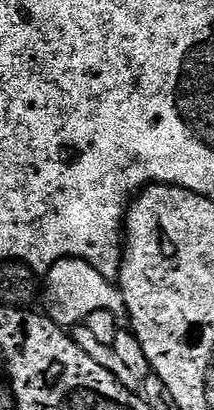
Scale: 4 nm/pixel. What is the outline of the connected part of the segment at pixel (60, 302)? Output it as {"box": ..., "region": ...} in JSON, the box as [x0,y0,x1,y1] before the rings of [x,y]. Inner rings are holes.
{"box":[40,259,126,328],"region":[[[62,259],[58,263],[54,263],[44,276],[44,290],[40,292],[40,300],[42,296],[42,312],[43,315],[49,317],[50,320],[56,322],[65,328],[74,328],[81,325],[90,314],[96,311],[108,311],[117,318],[123,317],[126,313],[126,304],[123,302],[123,294],[119,291],[117,285],[106,278],[90,263],[84,262],[82,259]]]}

